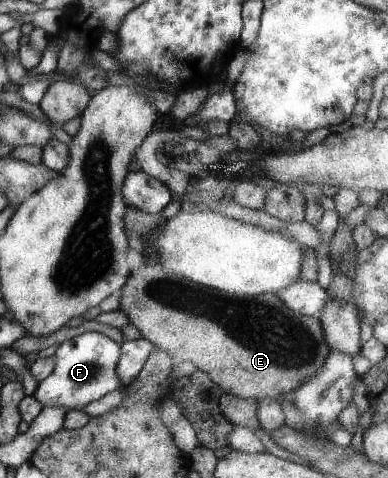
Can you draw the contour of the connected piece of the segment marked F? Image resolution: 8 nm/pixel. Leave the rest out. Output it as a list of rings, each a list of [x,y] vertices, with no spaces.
[[[86,332],[73,337],[57,348],[55,370],[40,381],[35,396],[45,406],[84,410],[90,403],[106,397],[106,393],[123,389],[116,370],[120,355],[118,345],[102,333]]]

